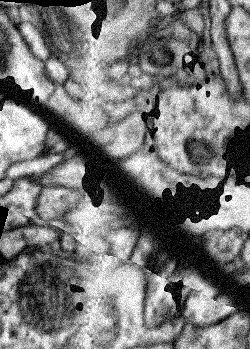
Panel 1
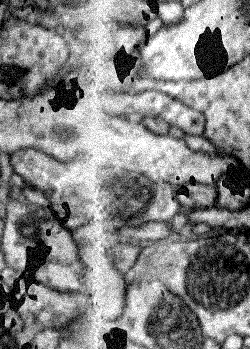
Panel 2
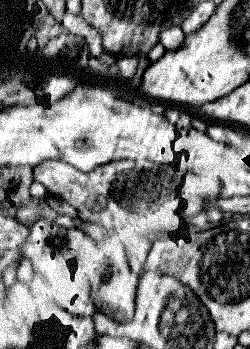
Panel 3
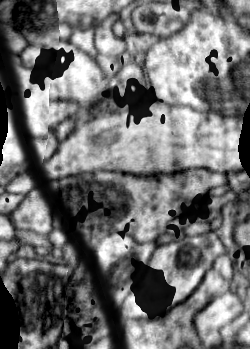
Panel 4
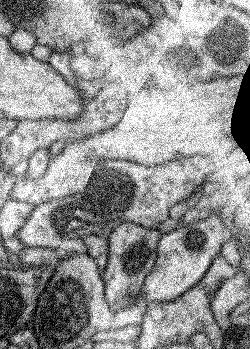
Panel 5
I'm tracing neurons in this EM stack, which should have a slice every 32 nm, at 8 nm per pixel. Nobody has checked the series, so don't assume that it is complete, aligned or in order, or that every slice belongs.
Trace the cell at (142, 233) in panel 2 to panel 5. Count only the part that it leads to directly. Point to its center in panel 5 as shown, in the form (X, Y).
(30, 257)

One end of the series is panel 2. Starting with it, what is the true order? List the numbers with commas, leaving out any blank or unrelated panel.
2, 3, 1, 5, 4

